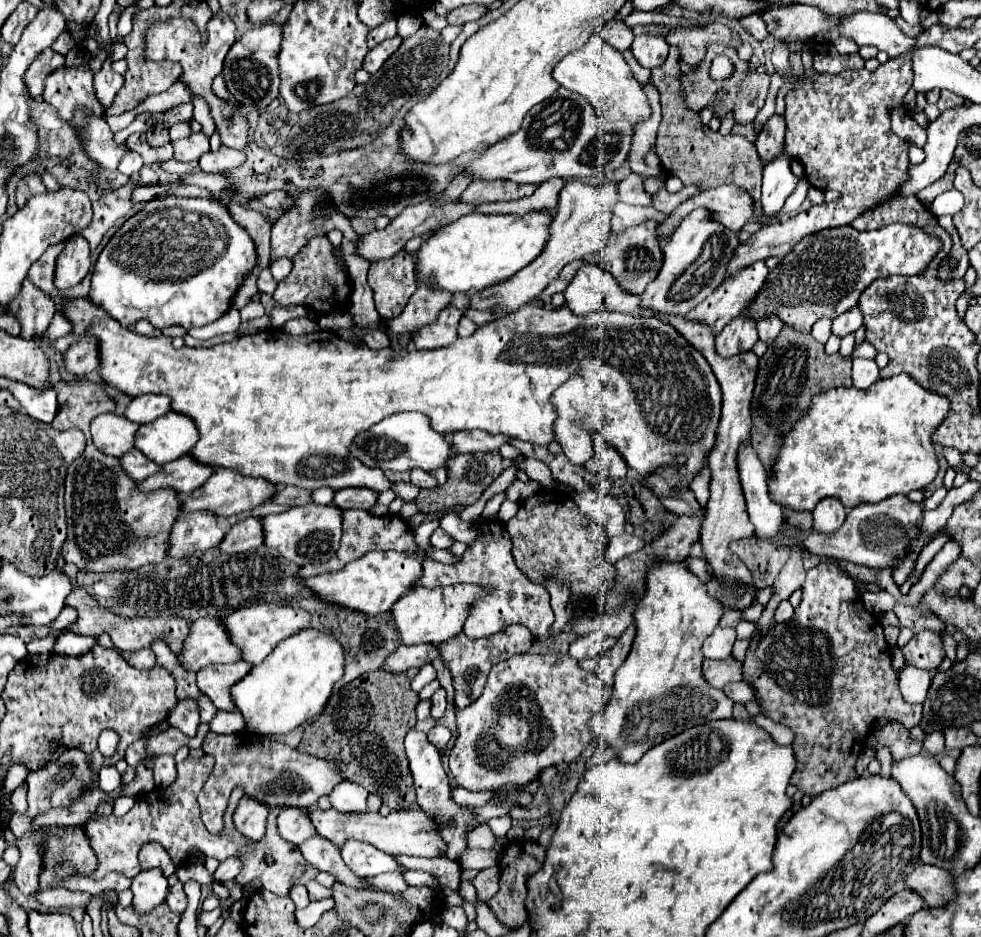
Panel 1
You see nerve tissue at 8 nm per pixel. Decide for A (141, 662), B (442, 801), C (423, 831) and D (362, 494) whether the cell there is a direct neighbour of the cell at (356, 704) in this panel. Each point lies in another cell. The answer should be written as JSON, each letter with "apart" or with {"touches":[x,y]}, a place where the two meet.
{"A":"apart","B":{"touches":[409,767]},"C":{"touches":[404,809]},"D":"apart"}

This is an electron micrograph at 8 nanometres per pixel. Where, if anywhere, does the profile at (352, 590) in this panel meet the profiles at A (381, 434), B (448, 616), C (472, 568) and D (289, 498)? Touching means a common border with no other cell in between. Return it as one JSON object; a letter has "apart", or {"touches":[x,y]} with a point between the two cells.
{"A":"apart","B":{"touches":[400,597]},"C":{"touches":[421,571]},"D":"apart"}

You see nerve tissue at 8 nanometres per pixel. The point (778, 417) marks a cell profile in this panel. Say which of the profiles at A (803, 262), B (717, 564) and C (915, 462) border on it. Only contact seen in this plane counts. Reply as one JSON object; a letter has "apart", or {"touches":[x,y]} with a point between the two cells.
{"A":{"touches":[796,329]},"B":{"touches":[751,401]},"C":{"touches":[801,418]}}

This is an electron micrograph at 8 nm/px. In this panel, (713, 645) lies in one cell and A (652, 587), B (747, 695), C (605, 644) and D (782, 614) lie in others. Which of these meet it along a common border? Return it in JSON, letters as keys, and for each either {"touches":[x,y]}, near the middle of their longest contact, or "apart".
{"A":{"touches":[705,639]},"B":"apart","C":"apart","D":"apart"}

